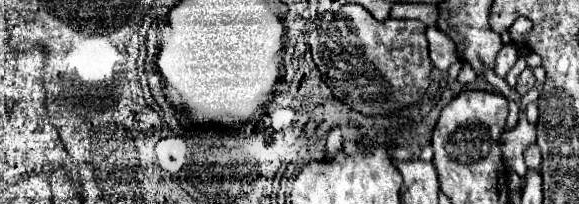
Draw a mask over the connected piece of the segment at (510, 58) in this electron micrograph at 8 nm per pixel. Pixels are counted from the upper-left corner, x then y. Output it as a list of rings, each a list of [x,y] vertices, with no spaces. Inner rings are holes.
[[[509,42],[497,54],[497,62],[495,62],[495,68],[493,70],[495,70],[497,76],[503,76],[505,78],[505,74],[511,70],[511,66],[515,62],[517,62],[517,46],[513,42]]]

